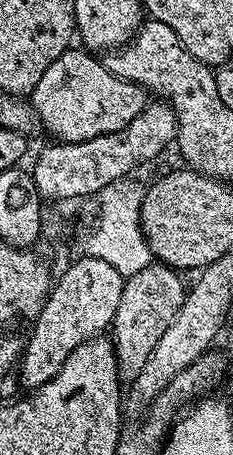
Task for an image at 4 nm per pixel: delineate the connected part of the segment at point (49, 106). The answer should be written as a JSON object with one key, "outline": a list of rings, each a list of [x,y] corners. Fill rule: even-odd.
{"outline":[[[69,48],[45,68],[45,76],[37,80],[37,88],[29,96],[40,127],[44,131],[47,129],[52,139],[61,142],[93,140],[93,136],[117,132],[149,104],[148,91],[142,86],[113,76],[94,53],[83,48],[75,49]]]}

